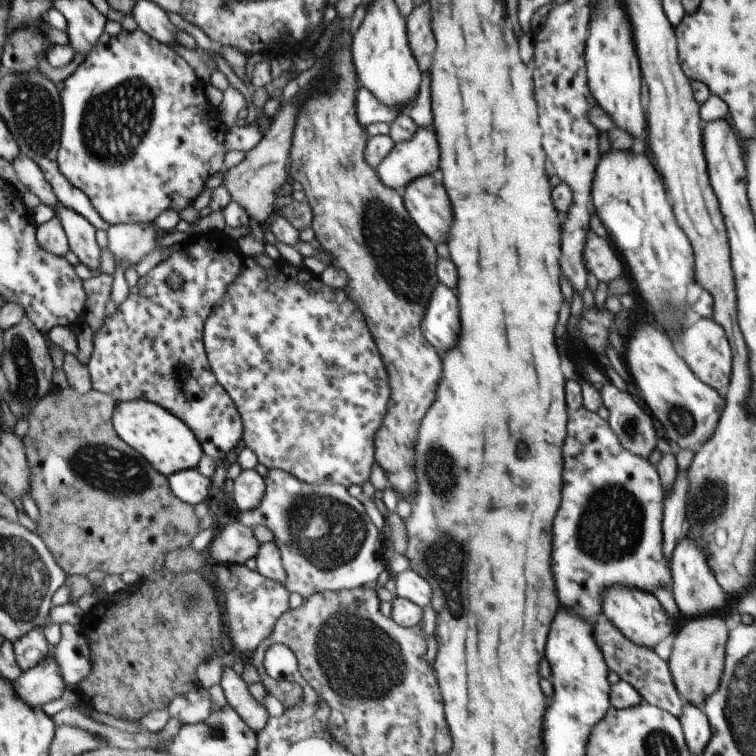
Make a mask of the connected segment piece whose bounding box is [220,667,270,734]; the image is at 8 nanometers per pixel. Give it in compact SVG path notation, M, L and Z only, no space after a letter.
M233 668L224 669L220 686L228 704L258 734L270 720L266 706L254 699L248 690L248 684Z

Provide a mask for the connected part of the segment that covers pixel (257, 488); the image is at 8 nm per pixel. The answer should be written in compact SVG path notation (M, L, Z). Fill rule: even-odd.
M244 470L233 480L235 508L240 512L254 510L266 494L265 480L256 470Z

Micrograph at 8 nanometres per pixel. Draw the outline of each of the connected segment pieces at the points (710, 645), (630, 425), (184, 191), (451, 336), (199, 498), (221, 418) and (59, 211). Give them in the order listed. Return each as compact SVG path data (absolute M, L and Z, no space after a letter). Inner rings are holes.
M711 614L700 618L690 618L674 637L673 644L666 651L669 655L668 666L676 690L694 706L704 706L706 698L712 696L720 686L724 670L725 646L729 630L723 614Z
M608 380L600 390L603 405L610 412L608 422L620 444L632 454L650 458L656 449L658 436L647 414L632 398Z
M122 29L119 35L111 36L102 33L96 46L85 56L85 60L74 70L74 73L64 79L62 88L62 108L65 109L64 128L62 128L62 146L58 152L58 168L68 178L70 184L82 190L89 196L94 205L94 210L111 226L118 223L155 221L167 210L182 210L192 206L204 190L206 180L212 176L227 170L224 164L226 155L227 126L218 118L217 108L212 106L203 93L204 82L198 78L190 64L179 56L174 50L161 41L151 37L149 33L136 29L133 32Z
M438 284L422 316L422 334L439 354L444 356L444 352L448 352L458 338L458 324L460 322L456 296L448 286Z
M198 468L175 472L167 478L170 488L180 500L190 504L199 504L210 498L212 481L203 476Z
M222 232L208 233L207 236L206 244L198 242L198 238L192 236L189 241L182 243L181 250L172 252L168 258L158 263L145 276L138 279L137 284L130 289L128 298L122 302L120 306L117 306L114 314L105 316L102 328L100 328L98 332L94 333L93 351L87 366L88 372L90 372L90 380L92 380L92 389L106 393L108 396L113 396L114 400L117 402L144 399L162 405L162 408L169 409L170 412L178 412L178 418L180 420L186 420L186 424L190 424L190 428L194 428L194 432L198 432L198 436L202 436L202 444L206 444L206 454L212 456L214 460L218 460L225 458L225 456L227 456L227 454L238 445L238 442L243 439L244 426L234 401L230 398L230 395L226 390L222 388L222 385L218 382L212 367L210 366L208 350L205 348L204 342L204 326L206 319L209 318L210 312L212 312L212 308L214 308L214 306L224 298L226 288L228 288L228 286L236 280L238 274L240 274L244 255L239 251L237 241L224 236ZM172 274L178 274L178 276L184 280L184 284L182 284L180 290L170 288L168 278L170 278ZM180 368L184 368L184 370L188 372L188 378L186 378L186 380L180 378Z
M62 203L56 206L55 216L60 218L70 250L78 256L80 263L100 274L101 249L96 243L97 230L94 226Z

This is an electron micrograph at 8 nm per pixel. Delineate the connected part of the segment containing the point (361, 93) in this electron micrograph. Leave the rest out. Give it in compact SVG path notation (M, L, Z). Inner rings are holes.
M361 85L356 90L356 114L358 122L363 127L368 126L368 124L374 124L375 122L386 122L389 125L406 108L396 110L396 108L384 106L372 92Z

